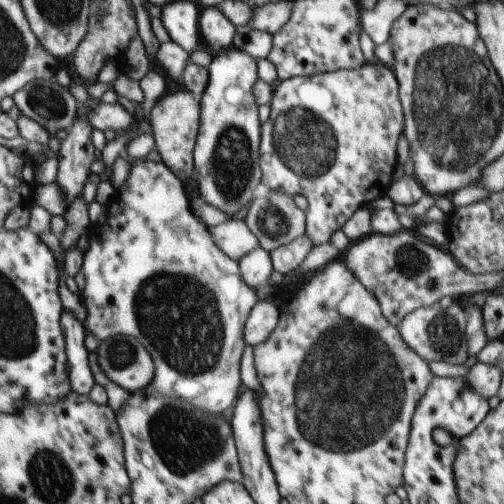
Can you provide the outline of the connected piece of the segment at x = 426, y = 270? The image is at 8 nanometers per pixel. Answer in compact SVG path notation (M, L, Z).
M400 229L396 234L383 235L380 233L370 233L359 241L350 244L350 250L346 252L345 265L350 272L369 290L379 302L383 315L391 325L397 329L402 319L413 310L422 307L429 307L438 303L443 296L451 296L453 299L458 297L470 297L481 292L496 290L503 283L503 273L486 273L475 275L468 272L448 250L436 246L421 238L414 230Z

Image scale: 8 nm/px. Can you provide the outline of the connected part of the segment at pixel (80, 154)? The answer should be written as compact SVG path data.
M77 114L75 123L67 130L68 137L61 142L57 156L58 171L55 182L59 184L68 206L82 196L84 183L92 174L90 165L95 160L92 128L85 116Z

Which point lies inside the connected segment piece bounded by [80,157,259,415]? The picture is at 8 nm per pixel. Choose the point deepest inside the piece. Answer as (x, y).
(153, 271)

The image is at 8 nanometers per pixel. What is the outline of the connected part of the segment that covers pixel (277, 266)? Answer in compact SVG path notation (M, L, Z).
M306 234L288 244L279 246L270 252L274 270L283 275L292 273L304 262L304 258L308 256L312 248L314 248L314 245L307 238Z

